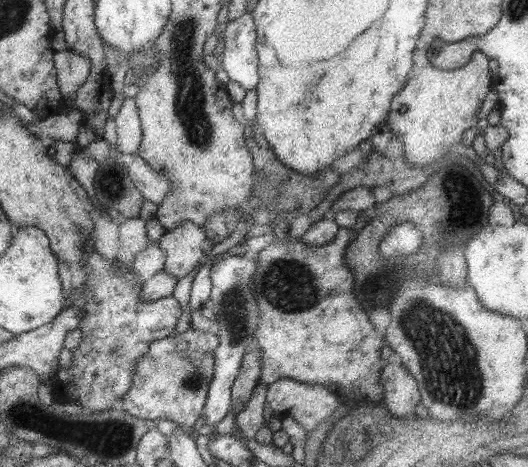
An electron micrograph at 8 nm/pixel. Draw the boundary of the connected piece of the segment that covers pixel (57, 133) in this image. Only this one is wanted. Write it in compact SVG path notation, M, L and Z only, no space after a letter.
M75 106L63 107L56 115L40 121L32 121L32 123L22 121L22 124L26 130L44 141L56 139L76 143L80 125L83 124L83 114Z

